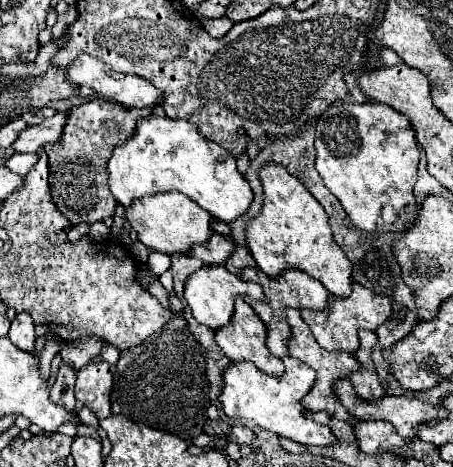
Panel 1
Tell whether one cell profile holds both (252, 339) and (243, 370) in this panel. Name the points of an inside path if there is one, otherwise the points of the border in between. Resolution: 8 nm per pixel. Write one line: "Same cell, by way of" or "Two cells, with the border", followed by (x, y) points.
Two cells, with the border (231, 360), (237, 362), (250, 361), (250, 363), (254, 363), (264, 373), (275, 376), (284, 374), (285, 367), (282, 360)

